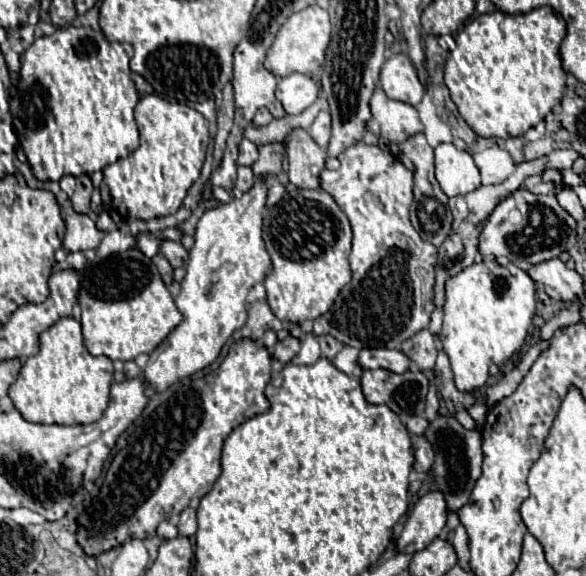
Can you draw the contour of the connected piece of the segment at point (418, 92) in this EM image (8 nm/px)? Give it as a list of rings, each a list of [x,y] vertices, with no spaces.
[[[403,52],[393,54],[389,60],[385,60],[385,64],[381,68],[379,84],[389,98],[407,102],[411,106],[419,104],[425,94],[425,88],[423,88],[421,80],[417,78],[417,72],[415,72],[409,56]]]

